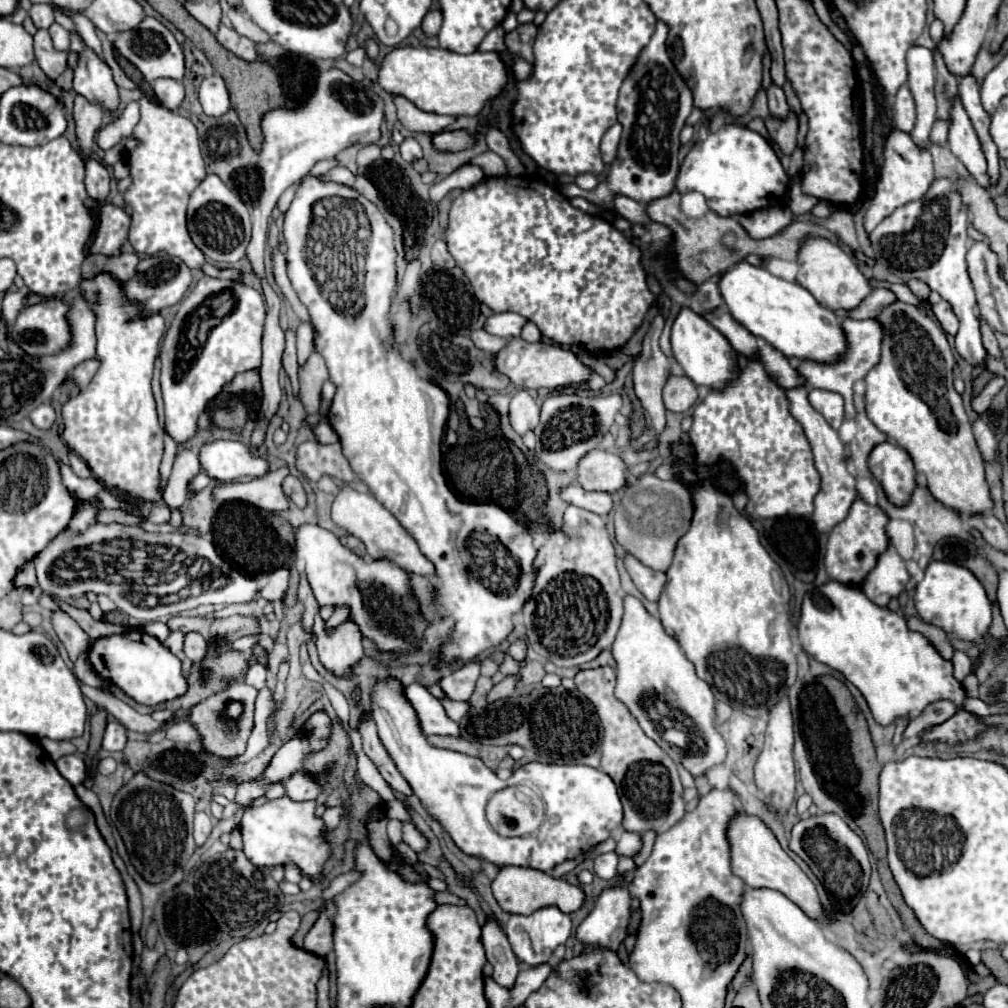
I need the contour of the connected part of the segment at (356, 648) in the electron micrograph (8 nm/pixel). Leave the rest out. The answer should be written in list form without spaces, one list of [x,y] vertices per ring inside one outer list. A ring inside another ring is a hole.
[[[317,613],[313,635],[319,659],[325,665],[325,669],[333,671],[335,675],[349,677],[351,667],[363,657],[363,633],[359,625],[347,619],[329,633],[325,619],[321,619],[321,615]]]

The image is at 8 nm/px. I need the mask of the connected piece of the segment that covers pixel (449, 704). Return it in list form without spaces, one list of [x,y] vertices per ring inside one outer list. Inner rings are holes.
[[[441,699],[445,711],[449,711],[449,717],[453,721],[459,721],[467,711],[469,711],[469,703],[459,703],[459,701],[451,701],[451,699]]]

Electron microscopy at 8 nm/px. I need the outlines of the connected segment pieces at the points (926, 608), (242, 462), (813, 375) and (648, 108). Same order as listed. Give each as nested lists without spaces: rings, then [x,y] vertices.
[[[931,561],[913,599],[917,613],[925,623],[941,627],[945,633],[955,635],[961,641],[971,641],[979,647],[985,645],[987,629],[991,625],[991,603],[983,585],[969,569],[947,561]]]
[[[211,441],[199,451],[201,471],[217,481],[231,481],[243,475],[261,477],[267,473],[269,463],[249,451],[241,441]]]
[[[843,319],[841,329],[843,329],[845,339],[847,339],[847,351],[835,363],[817,363],[817,361],[803,359],[801,365],[797,367],[797,373],[801,375],[801,379],[805,381],[805,385],[809,389],[819,387],[819,389],[829,389],[829,391],[841,393],[843,399],[845,399],[845,413],[853,417],[855,415],[853,383],[857,379],[863,379],[867,375],[867,371],[879,363],[879,355],[881,355],[881,325],[875,319],[865,319],[865,321]]]
[[[657,21],[657,29],[651,37],[651,41],[645,45],[645,49],[639,53],[635,65],[631,67],[629,75],[625,77],[619,101],[617,101],[617,113],[619,123],[623,125],[621,141],[617,159],[609,165],[607,177],[591,191],[579,189],[575,183],[567,183],[561,187],[563,195],[567,199],[579,195],[593,203],[599,213],[611,213],[613,215],[613,227],[619,231],[629,231],[631,223],[625,217],[619,217],[615,211],[615,197],[625,195],[639,203],[651,203],[655,199],[667,197],[675,189],[675,177],[679,171],[679,133],[691,115],[693,109],[693,93],[687,87],[685,79],[675,69],[669,53],[667,53],[667,23]]]

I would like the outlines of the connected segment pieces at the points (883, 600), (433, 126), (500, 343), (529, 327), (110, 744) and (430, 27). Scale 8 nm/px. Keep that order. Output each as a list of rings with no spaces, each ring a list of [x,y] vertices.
[[[891,545],[877,561],[877,567],[867,575],[861,591],[879,607],[887,607],[891,597],[899,597],[909,581],[905,561]]]
[[[395,97],[393,101],[397,105],[397,119],[399,119],[401,127],[405,127],[407,131],[413,131],[413,133],[433,135],[433,133],[439,133],[457,121],[457,117],[451,117],[451,115],[425,113],[421,109],[413,107],[413,103],[409,103],[403,97]]]
[[[485,329],[473,331],[473,333],[471,333],[471,339],[473,339],[473,343],[477,343],[477,347],[481,347],[483,351],[493,351],[493,353],[499,353],[499,351],[507,345],[507,339],[505,339],[505,337],[489,335]]]
[[[527,323],[525,331],[521,331],[521,337],[525,341],[529,341],[529,343],[535,343],[535,341],[541,341],[543,335],[541,335],[541,331],[539,331],[539,327],[535,323]]]
[[[111,721],[107,725],[107,729],[105,729],[103,749],[107,749],[107,751],[123,751],[125,743],[127,743],[127,729],[121,723]]]
[[[435,9],[435,11],[429,11],[427,15],[425,15],[425,19],[423,19],[423,25],[421,25],[421,29],[423,29],[423,33],[425,35],[437,35],[439,33],[439,27],[441,27],[441,11],[439,9]]]

